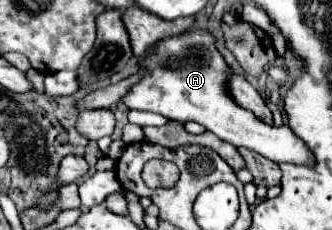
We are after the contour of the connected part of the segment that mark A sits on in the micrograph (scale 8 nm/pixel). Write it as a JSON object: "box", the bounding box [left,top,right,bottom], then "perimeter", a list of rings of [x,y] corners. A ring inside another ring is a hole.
{"box":[123,30,315,166],"perimeter":[[[195,30],[189,34],[171,36],[159,42],[155,56],[143,62],[143,68],[149,72],[131,92],[123,98],[127,108],[145,110],[165,116],[167,120],[177,122],[199,122],[209,132],[217,134],[221,140],[231,142],[233,146],[245,146],[263,154],[273,162],[291,162],[303,166],[315,166],[315,156],[307,150],[305,142],[289,126],[269,126],[255,118],[249,110],[239,108],[227,94],[227,78],[231,74],[227,62],[217,52],[213,36],[207,30]],[[165,64],[171,64],[175,70],[169,70]]]}

